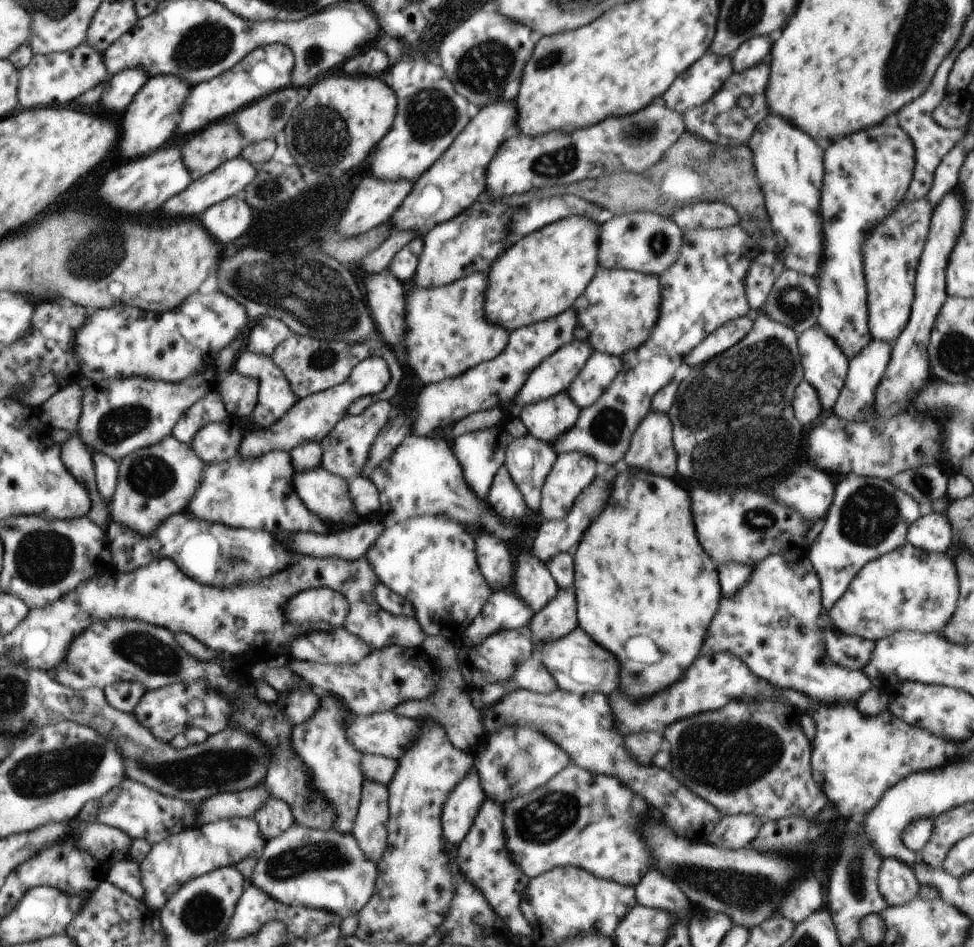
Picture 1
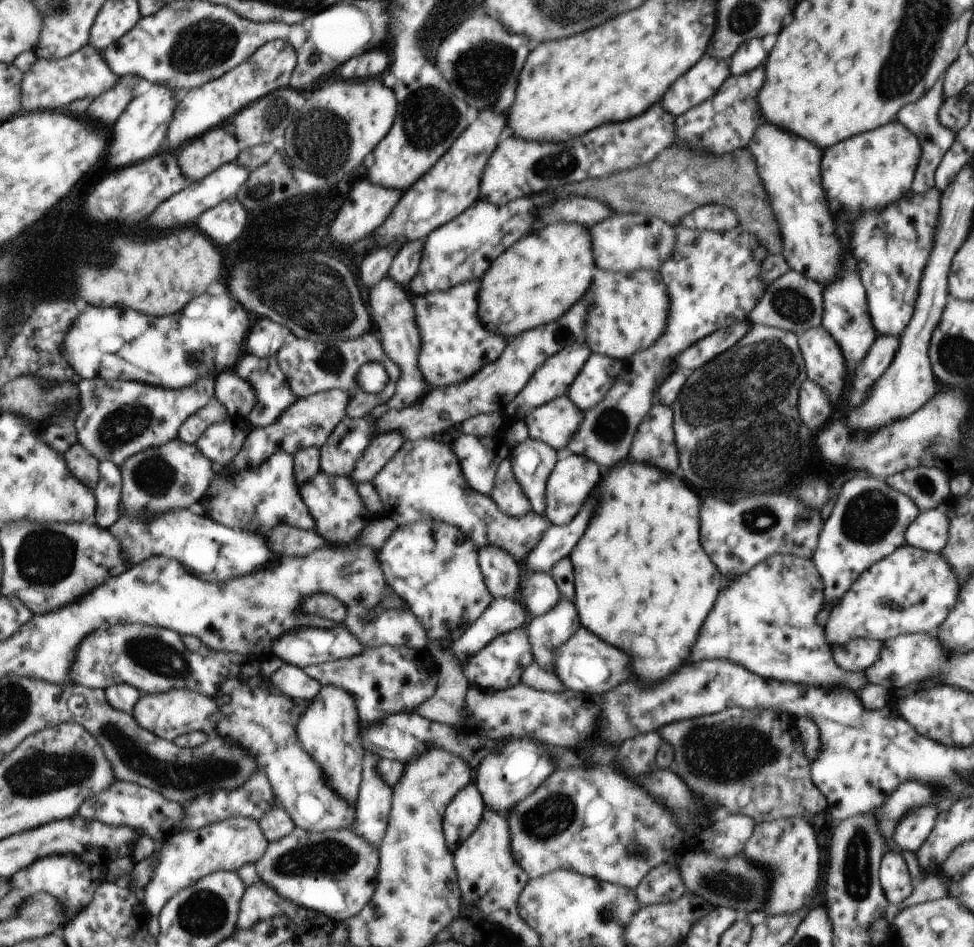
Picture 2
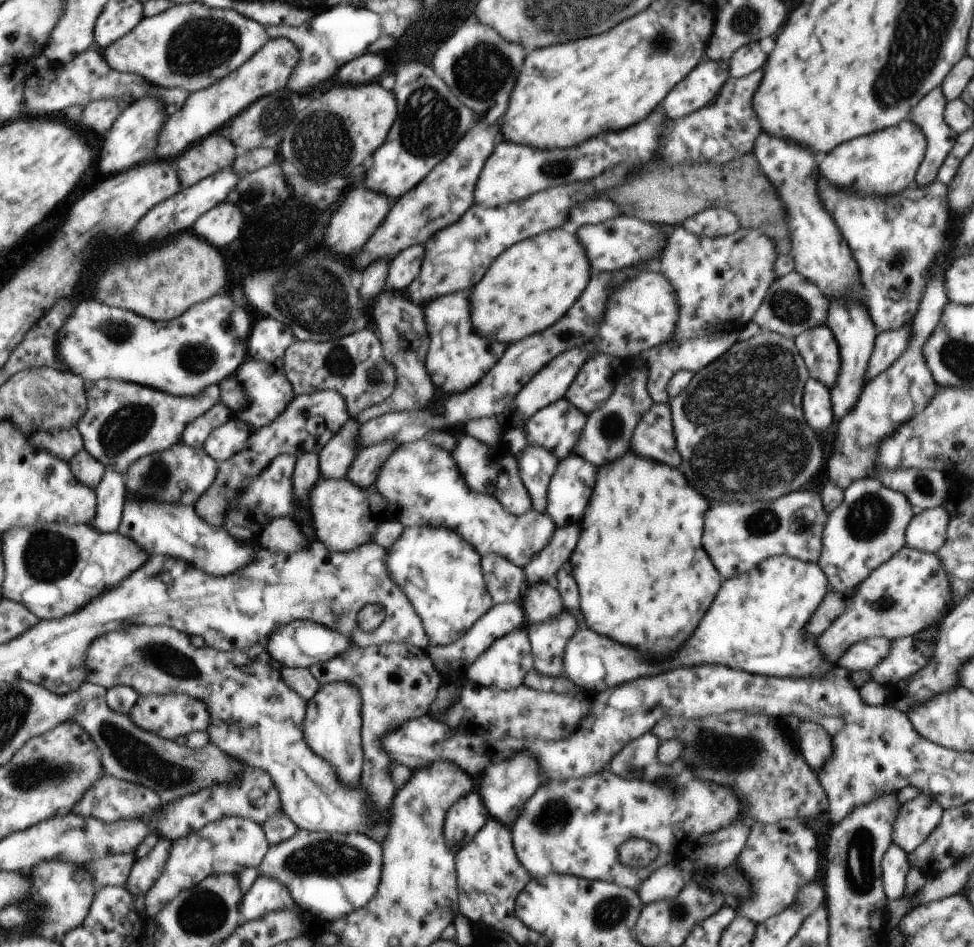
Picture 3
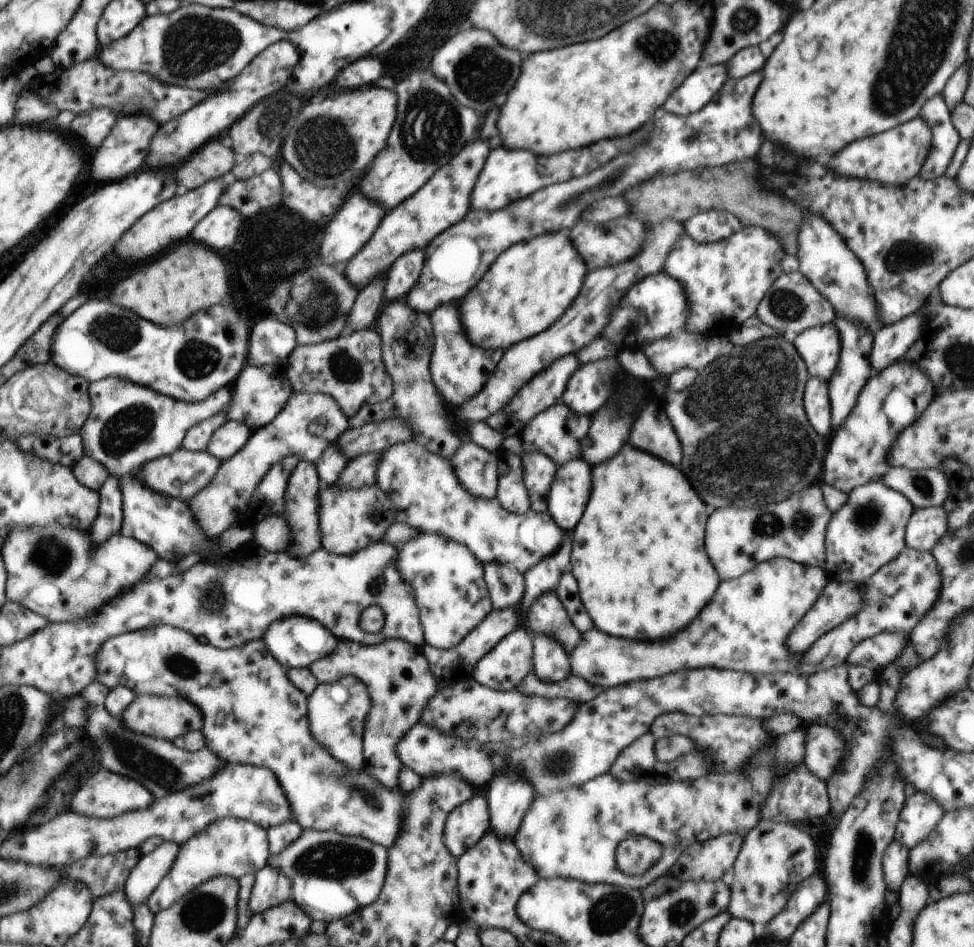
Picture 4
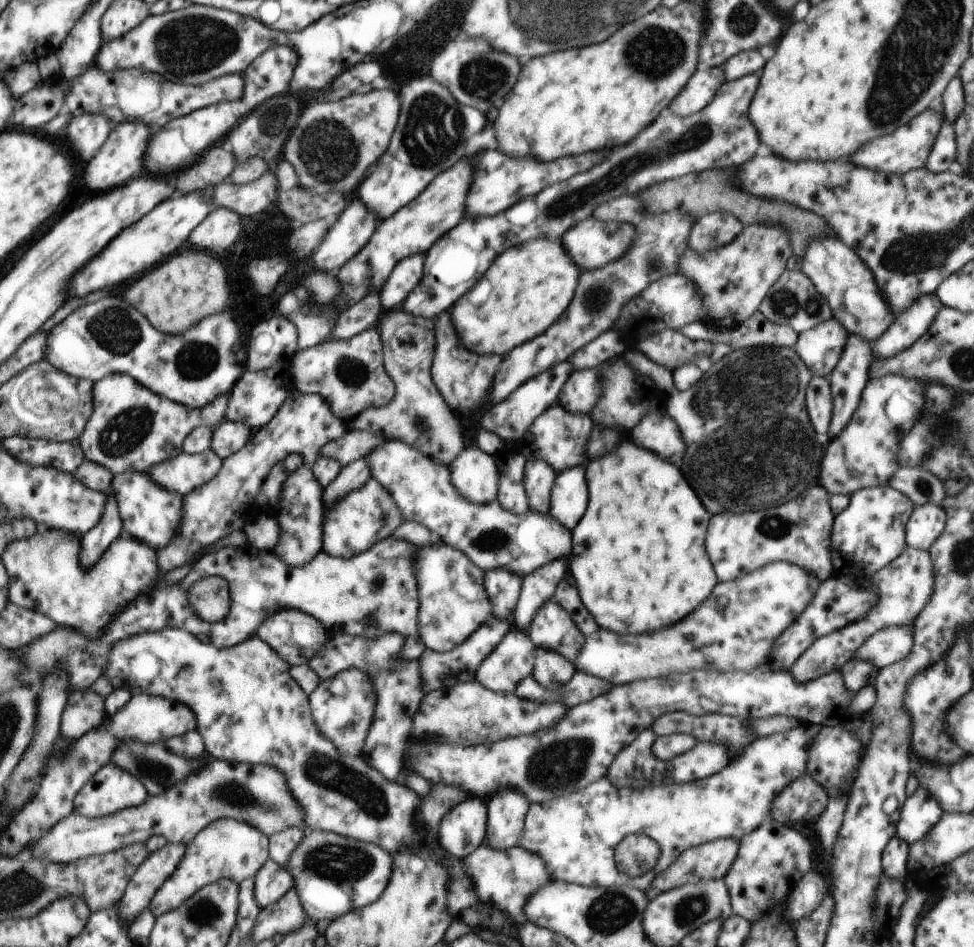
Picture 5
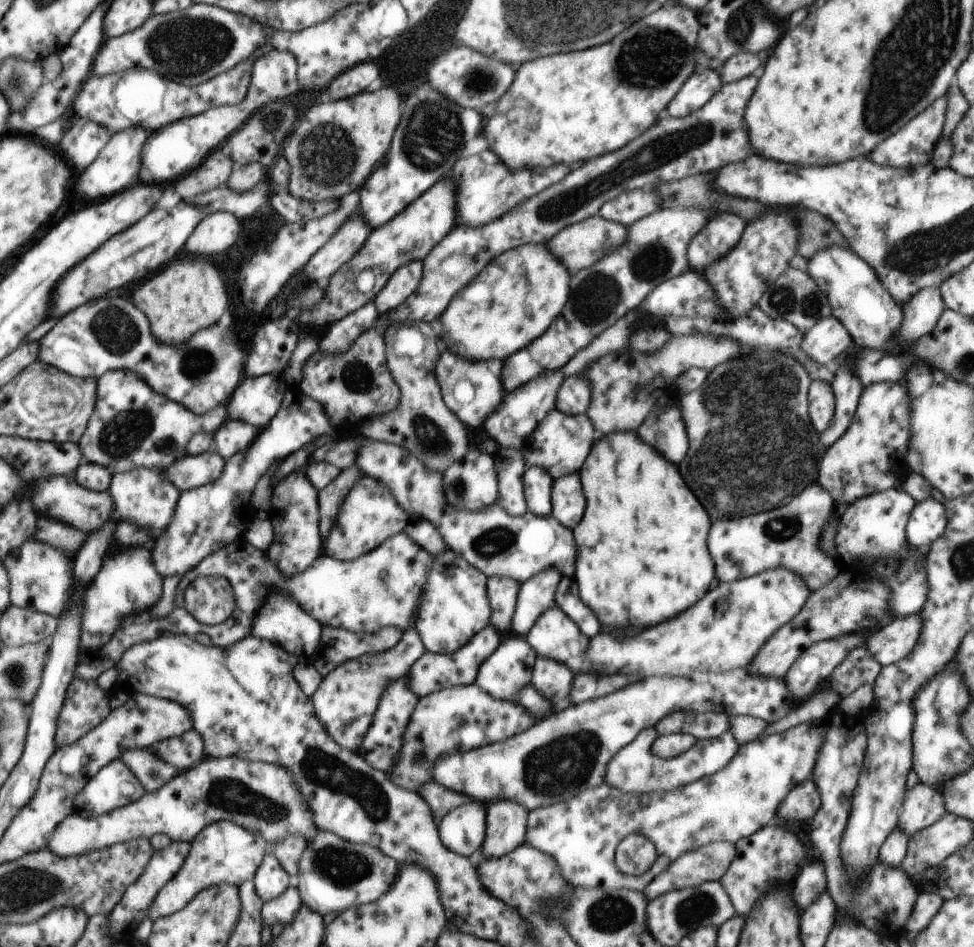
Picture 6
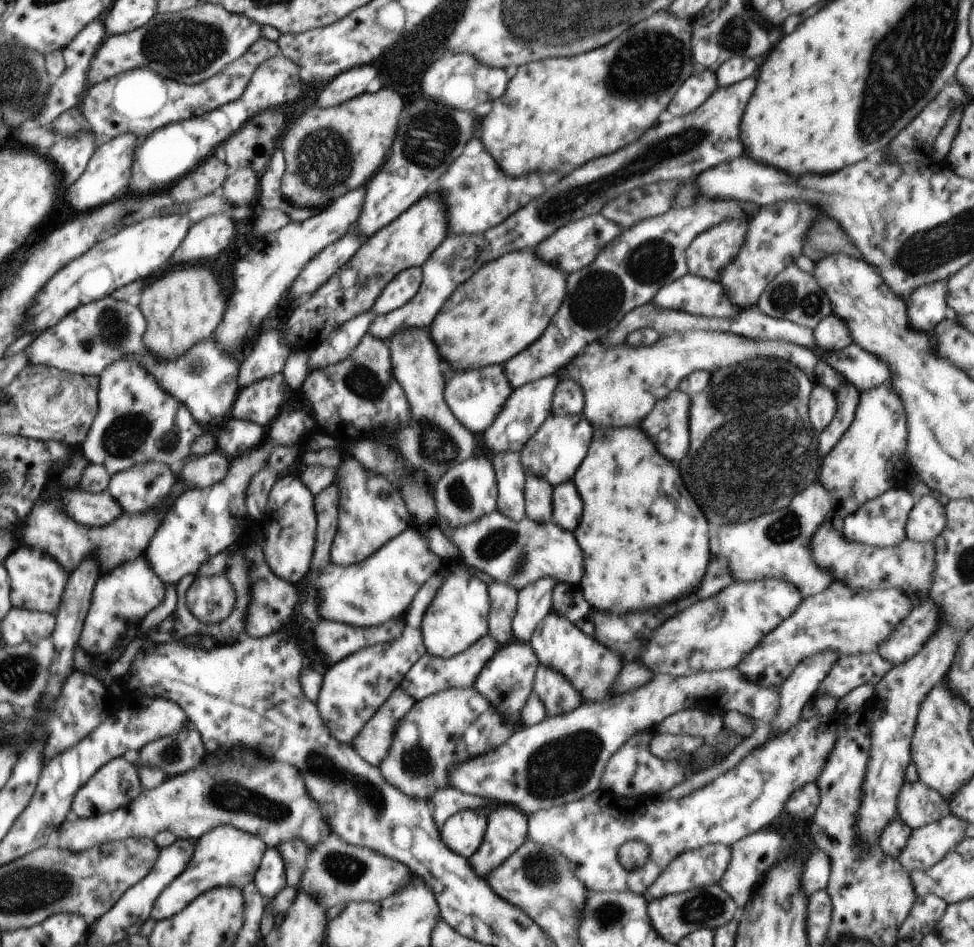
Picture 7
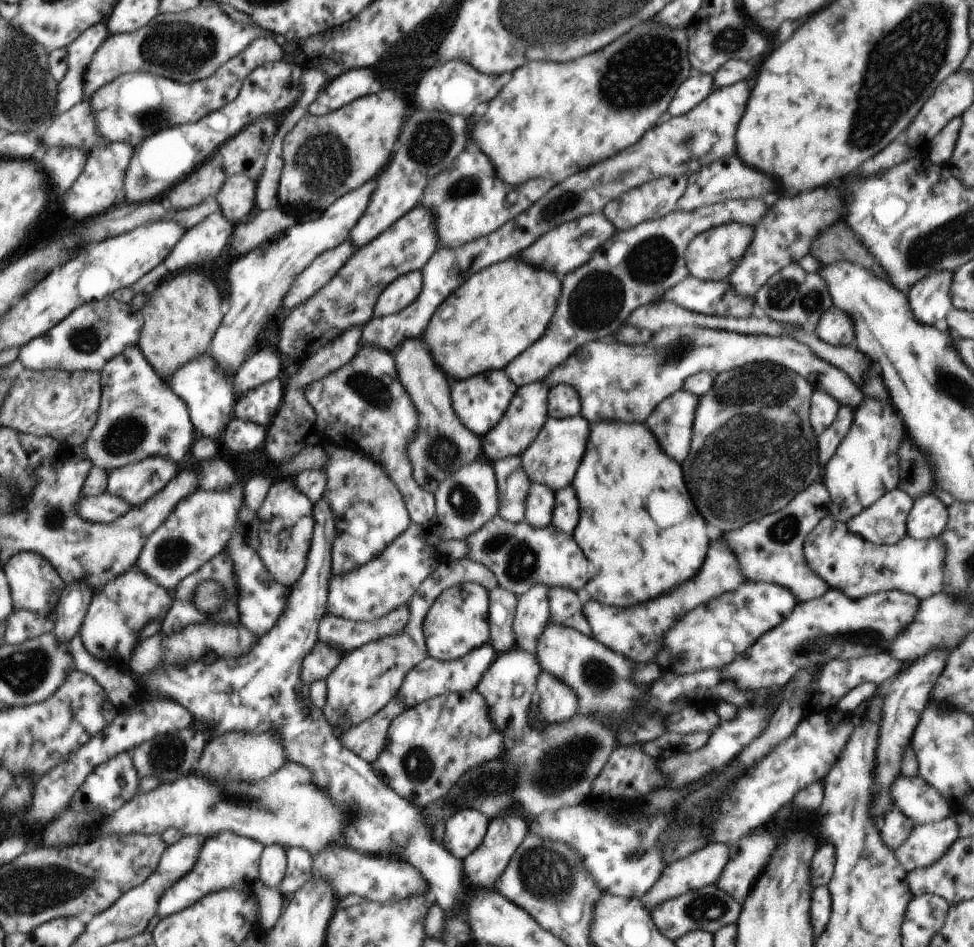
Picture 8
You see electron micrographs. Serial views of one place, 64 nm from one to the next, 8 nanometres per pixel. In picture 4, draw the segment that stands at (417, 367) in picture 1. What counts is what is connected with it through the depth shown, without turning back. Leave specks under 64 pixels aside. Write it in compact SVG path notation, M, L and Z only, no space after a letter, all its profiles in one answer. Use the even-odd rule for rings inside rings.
M460 301L442 305L428 314L432 322L432 331L434 331L430 372L434 376L434 384L440 390L440 394L454 408L464 405L468 399L476 396L485 387L486 381L503 355L503 352L484 352L484 350L468 344L466 334L460 324L458 304Z

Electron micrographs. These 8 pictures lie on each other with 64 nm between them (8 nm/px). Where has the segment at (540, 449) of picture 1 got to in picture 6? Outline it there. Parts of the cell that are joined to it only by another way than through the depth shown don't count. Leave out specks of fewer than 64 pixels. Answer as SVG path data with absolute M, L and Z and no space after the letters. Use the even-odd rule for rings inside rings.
M526 467L523 476L527 512L539 517L550 517L551 490L555 480L540 467Z

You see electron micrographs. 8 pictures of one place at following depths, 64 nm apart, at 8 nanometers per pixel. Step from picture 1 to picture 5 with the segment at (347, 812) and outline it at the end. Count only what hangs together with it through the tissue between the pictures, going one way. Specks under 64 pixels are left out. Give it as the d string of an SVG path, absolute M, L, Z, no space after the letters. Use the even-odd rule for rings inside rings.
M356 667L338 672L332 678L320 680L319 685L309 696L311 715L319 731L333 742L341 755L361 754L367 732L372 724L377 694L371 678Z

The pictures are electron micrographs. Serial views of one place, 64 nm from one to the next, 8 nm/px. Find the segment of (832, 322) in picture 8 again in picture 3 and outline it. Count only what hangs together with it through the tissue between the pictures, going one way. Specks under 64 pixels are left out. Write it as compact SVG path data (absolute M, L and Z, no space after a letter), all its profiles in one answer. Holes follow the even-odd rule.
M818 325L801 332L794 341L805 360L809 376L820 379L831 389L841 367L840 347L834 333L828 326Z

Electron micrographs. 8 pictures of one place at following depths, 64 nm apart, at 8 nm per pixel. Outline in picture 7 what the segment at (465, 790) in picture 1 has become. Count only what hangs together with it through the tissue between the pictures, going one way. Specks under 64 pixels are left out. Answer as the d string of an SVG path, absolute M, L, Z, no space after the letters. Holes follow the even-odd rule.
M466 810L446 820L442 828L442 840L452 852L468 858L481 845L484 830L486 830L486 810Z

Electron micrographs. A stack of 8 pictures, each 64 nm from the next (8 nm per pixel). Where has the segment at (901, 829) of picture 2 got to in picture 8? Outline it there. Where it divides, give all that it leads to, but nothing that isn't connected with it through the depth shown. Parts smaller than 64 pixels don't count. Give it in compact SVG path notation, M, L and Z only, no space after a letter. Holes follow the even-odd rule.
M898 776L890 786L892 802L915 826L936 823L951 817L955 811L930 784L920 776Z

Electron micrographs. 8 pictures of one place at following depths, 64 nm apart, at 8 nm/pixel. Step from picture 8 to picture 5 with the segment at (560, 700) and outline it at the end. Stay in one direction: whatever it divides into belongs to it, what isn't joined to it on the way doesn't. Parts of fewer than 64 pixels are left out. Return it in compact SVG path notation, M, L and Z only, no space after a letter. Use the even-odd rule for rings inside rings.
M535 649L534 656L531 676L546 690L554 691L558 686L568 684L576 674L575 666L569 660L562 658L559 653Z

